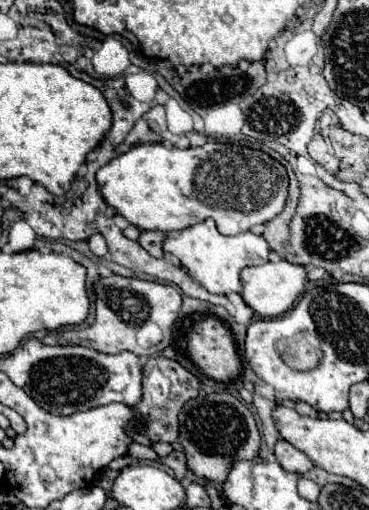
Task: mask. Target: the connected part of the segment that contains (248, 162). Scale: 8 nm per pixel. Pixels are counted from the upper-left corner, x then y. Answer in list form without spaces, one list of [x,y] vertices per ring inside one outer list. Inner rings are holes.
[[[208,142],[200,148],[164,148],[162,144],[138,144],[138,146],[132,146],[126,154],[120,154],[116,156],[114,160],[110,160],[106,166],[102,166],[98,172],[96,172],[96,182],[98,182],[98,188],[100,188],[100,194],[104,198],[104,202],[116,210],[118,216],[126,218],[132,226],[140,228],[140,230],[156,230],[156,232],[164,232],[164,234],[170,234],[174,230],[182,230],[182,228],[188,228],[192,224],[198,224],[206,218],[212,218],[218,226],[218,232],[220,234],[226,234],[226,236],[234,236],[234,234],[240,234],[240,232],[246,232],[250,228],[254,228],[256,224],[264,224],[268,220],[272,220],[274,216],[278,216],[284,208],[284,200],[286,200],[286,192],[288,192],[288,176],[286,176],[286,170],[280,162],[272,160],[268,154],[260,152],[260,150],[250,150],[250,148],[242,148],[238,144],[222,144],[222,142]]]

